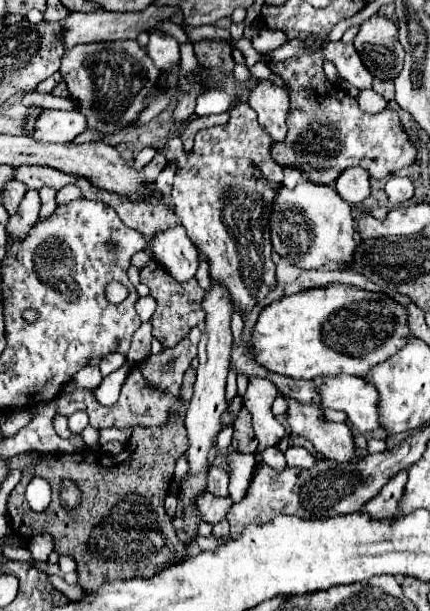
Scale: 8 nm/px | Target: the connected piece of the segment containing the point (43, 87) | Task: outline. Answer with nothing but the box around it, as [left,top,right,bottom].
[29,71,61,93]

